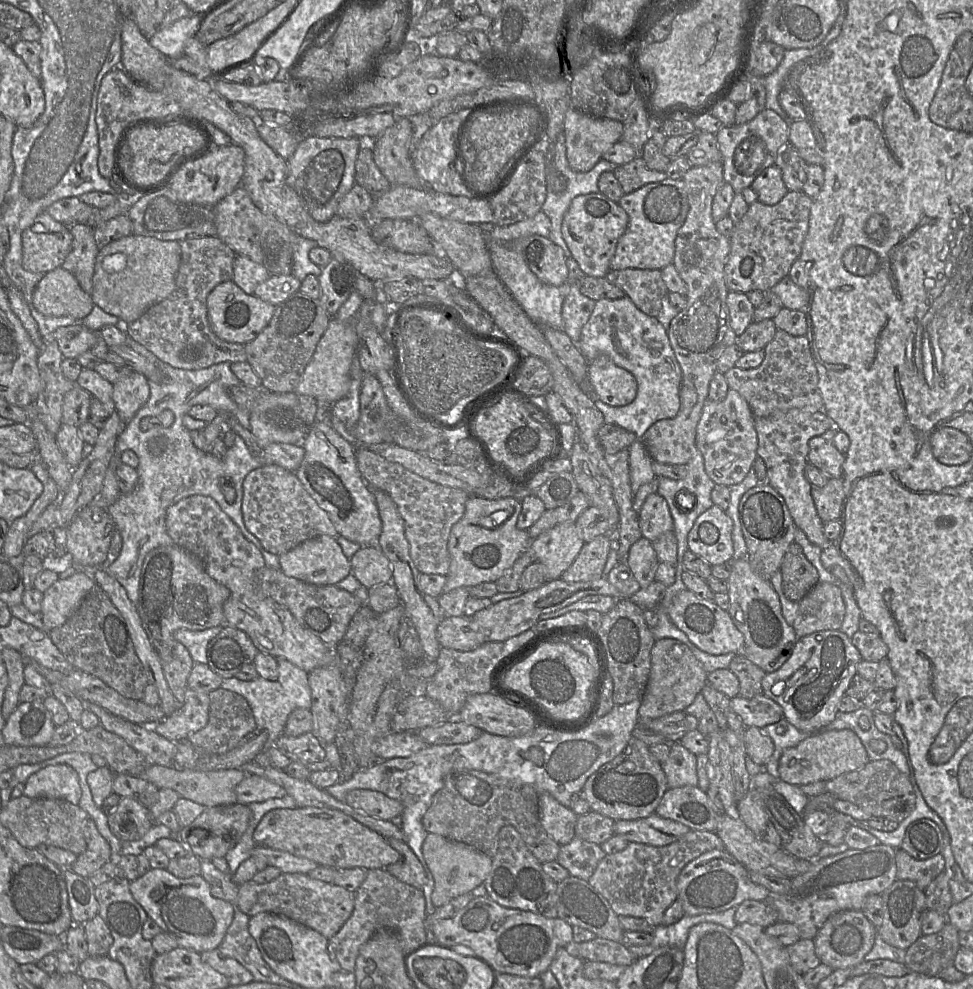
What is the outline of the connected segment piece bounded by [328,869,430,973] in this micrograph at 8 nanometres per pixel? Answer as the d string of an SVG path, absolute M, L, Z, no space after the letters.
M385 869L367 870L367 875L355 892L355 905L349 919L328 939L328 951L339 964L340 970L353 972L361 946L380 930L392 930L401 942L407 956L426 943L426 900L422 889L401 882Z

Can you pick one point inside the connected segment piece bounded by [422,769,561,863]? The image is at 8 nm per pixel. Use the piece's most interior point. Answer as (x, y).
(472, 806)

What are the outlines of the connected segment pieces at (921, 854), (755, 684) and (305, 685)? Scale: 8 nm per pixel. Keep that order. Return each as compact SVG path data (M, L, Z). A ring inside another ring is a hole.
M928 818L912 822L906 829L901 849L917 860L926 860L942 850L942 833Z
M736 654L728 669L739 681L739 696L751 699L762 694L762 679L766 673L743 654Z
M275 657L278 663L279 682L287 693L295 708L310 709L311 690L308 682L308 673L290 661Z

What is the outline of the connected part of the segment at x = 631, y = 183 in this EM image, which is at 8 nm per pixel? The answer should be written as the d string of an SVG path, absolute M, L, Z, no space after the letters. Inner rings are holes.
M637 156L627 164L617 166L613 173L624 194L631 193L646 184L666 179L665 171L649 169L641 156Z

